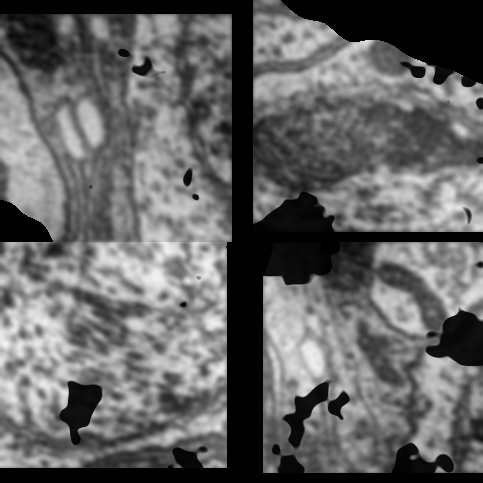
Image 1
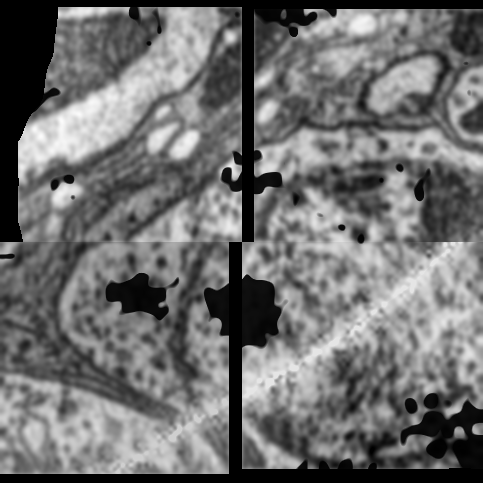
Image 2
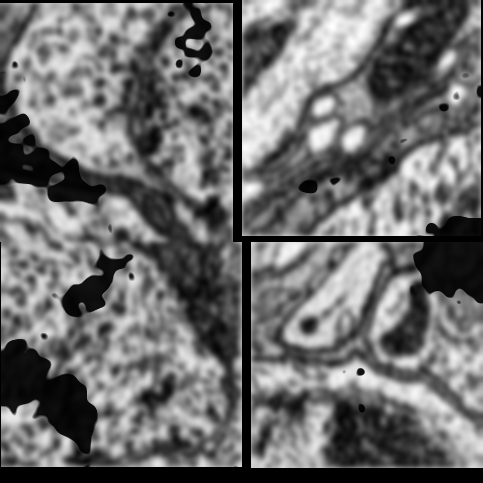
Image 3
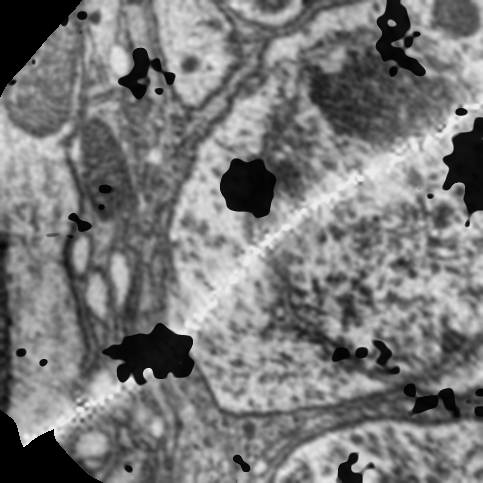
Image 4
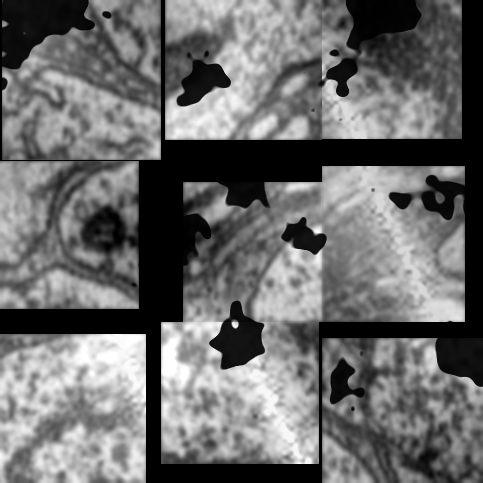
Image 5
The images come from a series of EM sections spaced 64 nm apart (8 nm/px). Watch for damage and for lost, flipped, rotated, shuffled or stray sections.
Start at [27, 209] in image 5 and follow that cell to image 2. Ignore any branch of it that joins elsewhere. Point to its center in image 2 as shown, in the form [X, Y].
[415, 78]

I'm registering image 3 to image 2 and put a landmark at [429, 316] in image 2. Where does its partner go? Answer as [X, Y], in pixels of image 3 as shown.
[129, 319]

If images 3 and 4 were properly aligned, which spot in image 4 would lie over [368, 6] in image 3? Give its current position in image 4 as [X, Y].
[40, 158]

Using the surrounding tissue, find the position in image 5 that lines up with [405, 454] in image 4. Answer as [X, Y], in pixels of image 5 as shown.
[329, 467]

